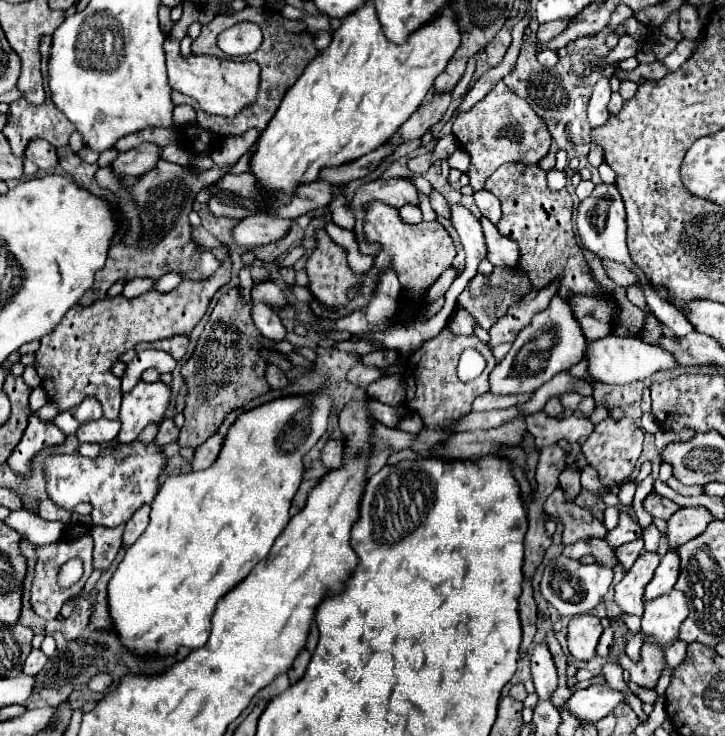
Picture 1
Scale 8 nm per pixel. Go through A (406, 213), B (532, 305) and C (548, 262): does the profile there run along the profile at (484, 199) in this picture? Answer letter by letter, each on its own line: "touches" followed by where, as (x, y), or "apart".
A: apart
B: apart
C: touches (499, 202)

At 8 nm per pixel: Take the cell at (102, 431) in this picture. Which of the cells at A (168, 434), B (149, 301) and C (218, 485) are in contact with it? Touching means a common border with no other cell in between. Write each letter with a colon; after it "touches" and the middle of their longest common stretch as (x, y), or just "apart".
A: apart
B: touches (109, 419)
C: apart

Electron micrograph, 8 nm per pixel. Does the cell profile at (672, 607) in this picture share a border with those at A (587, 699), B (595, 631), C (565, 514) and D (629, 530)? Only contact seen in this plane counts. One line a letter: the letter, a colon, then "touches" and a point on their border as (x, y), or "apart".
A: apart
B: apart
C: apart
D: apart

